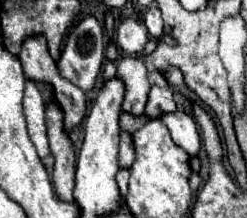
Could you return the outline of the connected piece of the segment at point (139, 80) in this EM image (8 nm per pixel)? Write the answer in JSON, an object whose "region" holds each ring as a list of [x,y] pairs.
{"region":[[[122,57],[118,61],[118,71],[116,75],[122,79],[126,93],[124,93],[124,103],[122,109],[132,113],[132,115],[142,115],[144,105],[148,99],[148,69],[142,59],[138,57]]]}

